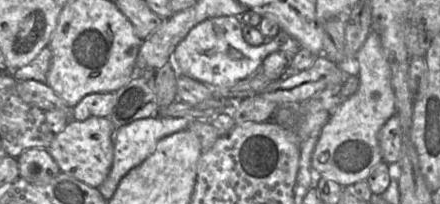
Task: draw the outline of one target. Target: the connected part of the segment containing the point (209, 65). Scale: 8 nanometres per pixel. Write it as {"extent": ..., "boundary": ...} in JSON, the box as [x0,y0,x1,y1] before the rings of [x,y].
{"extent":[171,16,302,86],"boundary":[[[220,16],[204,20],[194,26],[176,46],[171,58],[178,74],[198,80],[208,86],[232,85],[256,74],[264,59],[273,52],[283,52],[294,57],[302,46],[280,30],[269,42],[260,46],[249,45],[242,34],[242,24],[238,16]]]}

